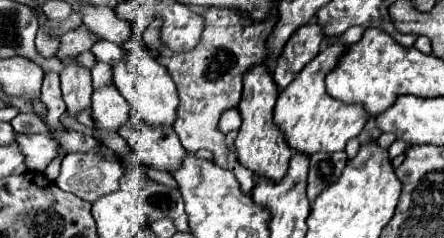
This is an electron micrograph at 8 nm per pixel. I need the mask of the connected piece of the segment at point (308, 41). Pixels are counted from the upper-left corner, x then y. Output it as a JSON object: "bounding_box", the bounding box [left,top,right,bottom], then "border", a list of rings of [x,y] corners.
{"bounding_box":[272,23,322,89],"border":[[[306,23],[290,37],[272,73],[278,89],[286,89],[290,81],[296,79],[296,75],[318,55],[320,41],[322,41],[322,29],[318,23]]]}

